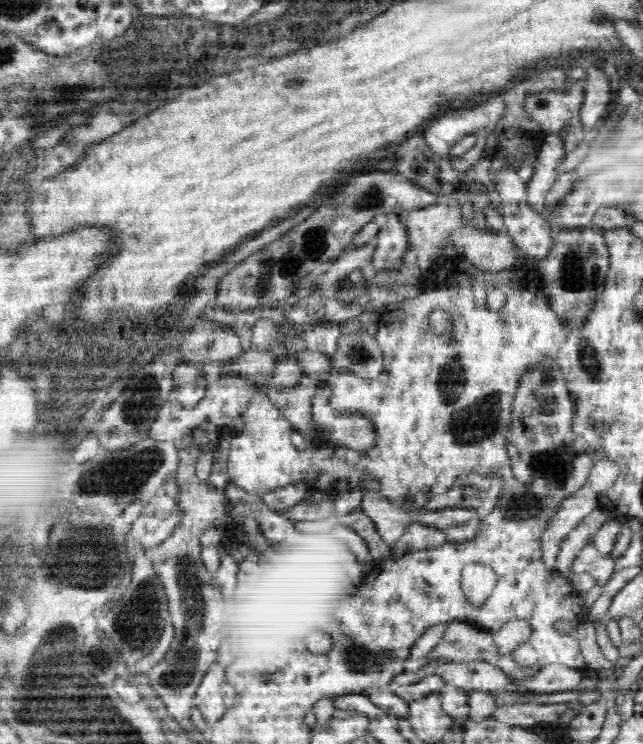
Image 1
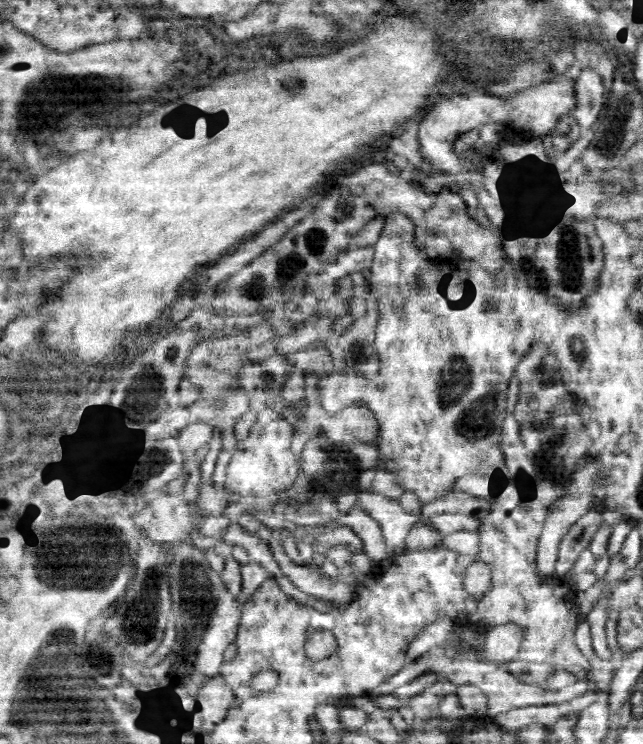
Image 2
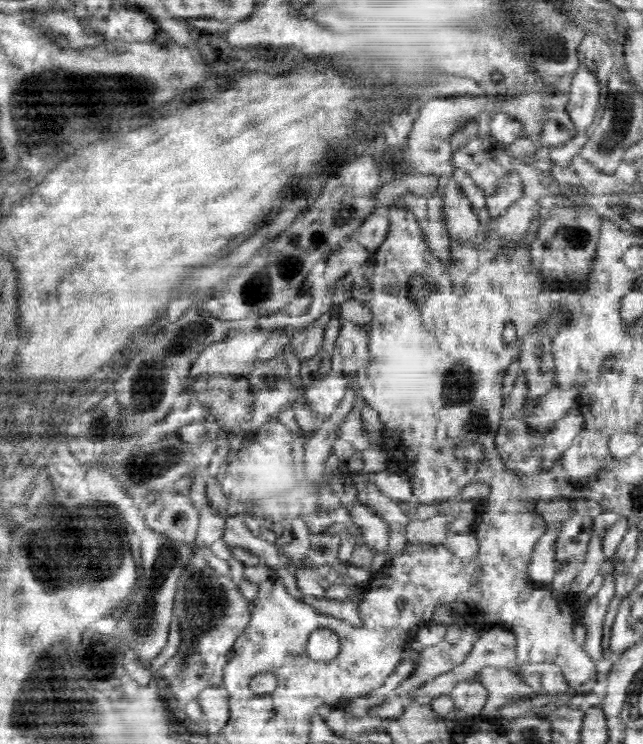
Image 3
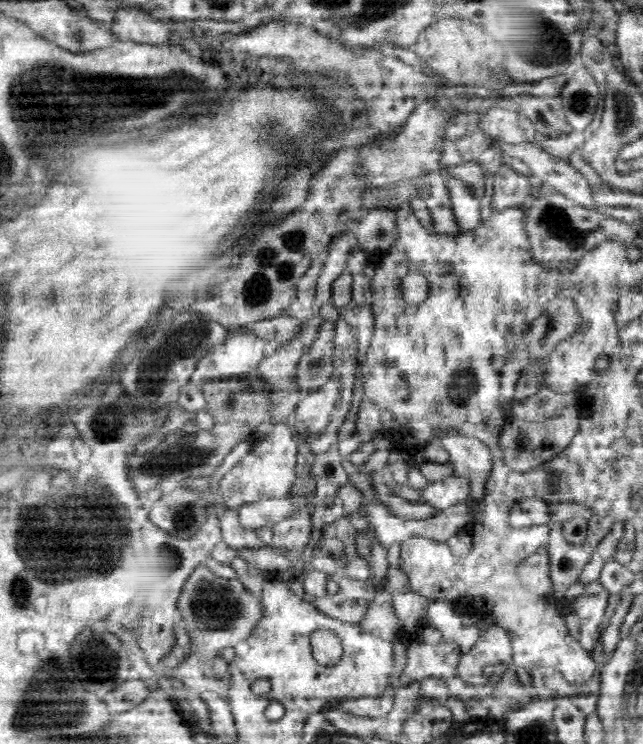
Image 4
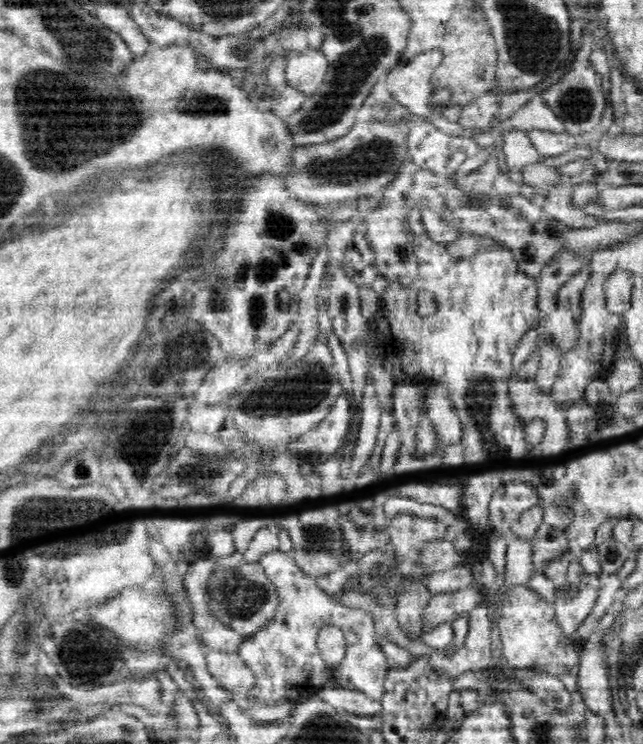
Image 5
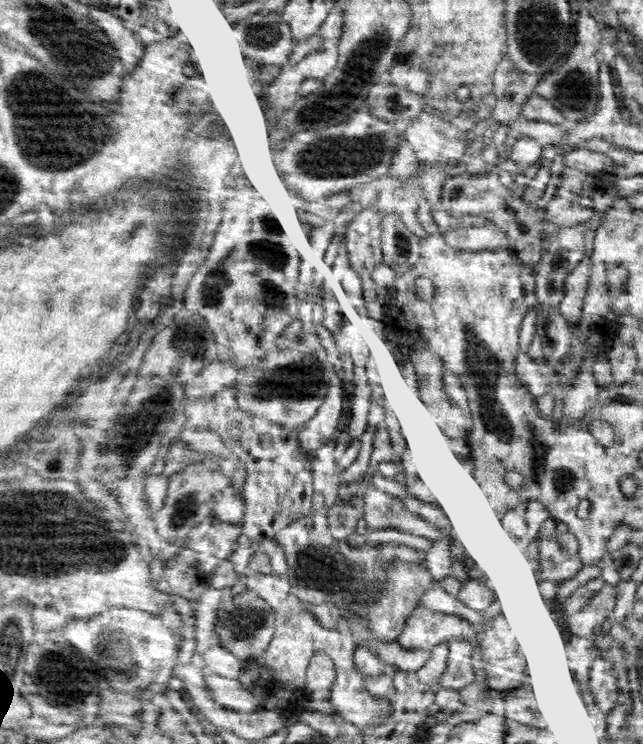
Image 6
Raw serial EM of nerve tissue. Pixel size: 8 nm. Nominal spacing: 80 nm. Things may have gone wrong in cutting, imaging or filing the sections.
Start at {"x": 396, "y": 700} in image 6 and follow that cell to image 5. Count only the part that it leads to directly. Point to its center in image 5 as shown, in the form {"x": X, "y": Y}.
{"x": 415, "y": 709}

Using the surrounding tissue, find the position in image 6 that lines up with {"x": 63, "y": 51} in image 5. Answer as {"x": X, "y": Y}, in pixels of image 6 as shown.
{"x": 51, "y": 53}

